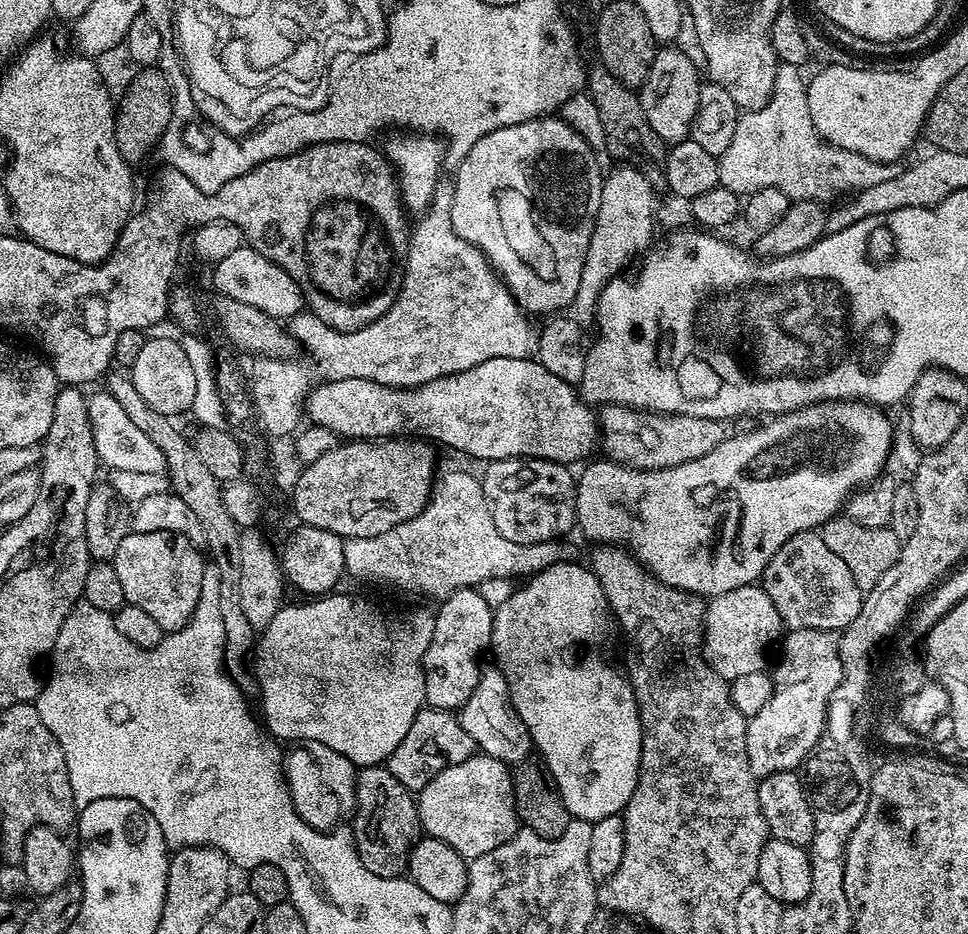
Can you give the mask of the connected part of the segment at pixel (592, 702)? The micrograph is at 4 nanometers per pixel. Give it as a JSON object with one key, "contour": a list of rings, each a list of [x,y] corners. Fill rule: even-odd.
{"contour":[[[565,562],[555,564],[546,570],[537,572],[527,582],[521,583],[510,594],[506,602],[502,602],[500,608],[495,609],[492,618],[492,643],[490,653],[496,659],[499,675],[503,676],[508,684],[508,693],[512,699],[512,706],[516,713],[526,722],[526,730],[530,730],[535,751],[540,752],[543,767],[546,769],[551,781],[560,791],[562,802],[566,806],[569,817],[577,820],[595,822],[611,816],[620,816],[624,808],[630,802],[634,794],[634,786],[638,782],[640,773],[640,755],[642,754],[642,742],[644,731],[640,725],[640,708],[636,704],[636,694],[626,675],[625,669],[616,665],[612,657],[612,628],[614,629],[614,617],[612,609],[606,602],[606,594],[598,582],[598,578],[592,573],[591,567],[580,565],[580,562]]]}

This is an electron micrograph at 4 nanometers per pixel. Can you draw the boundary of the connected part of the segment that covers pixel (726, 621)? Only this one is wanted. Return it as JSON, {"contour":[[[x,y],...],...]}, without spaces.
{"contour":[[[747,584],[723,593],[719,600],[720,609],[712,616],[712,628],[703,629],[704,659],[714,661],[717,669],[728,668],[727,675],[732,678],[765,671],[768,647],[776,639],[777,643],[782,636],[780,612],[776,609],[779,608],[777,601],[773,600],[763,587],[756,584]]]}

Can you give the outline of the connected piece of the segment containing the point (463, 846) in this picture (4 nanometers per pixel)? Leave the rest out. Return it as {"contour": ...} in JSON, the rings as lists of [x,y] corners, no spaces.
{"contour":[[[483,754],[474,755],[466,762],[460,762],[458,766],[450,766],[446,770],[442,770],[418,794],[423,831],[431,839],[440,840],[446,846],[453,848],[459,856],[469,862],[477,860],[480,856],[489,856],[518,830],[512,777],[513,773],[510,771],[509,765]]]}

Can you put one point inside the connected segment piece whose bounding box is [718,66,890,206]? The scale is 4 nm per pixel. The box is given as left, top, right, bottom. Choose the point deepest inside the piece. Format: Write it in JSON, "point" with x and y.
{"point":[776,146]}

